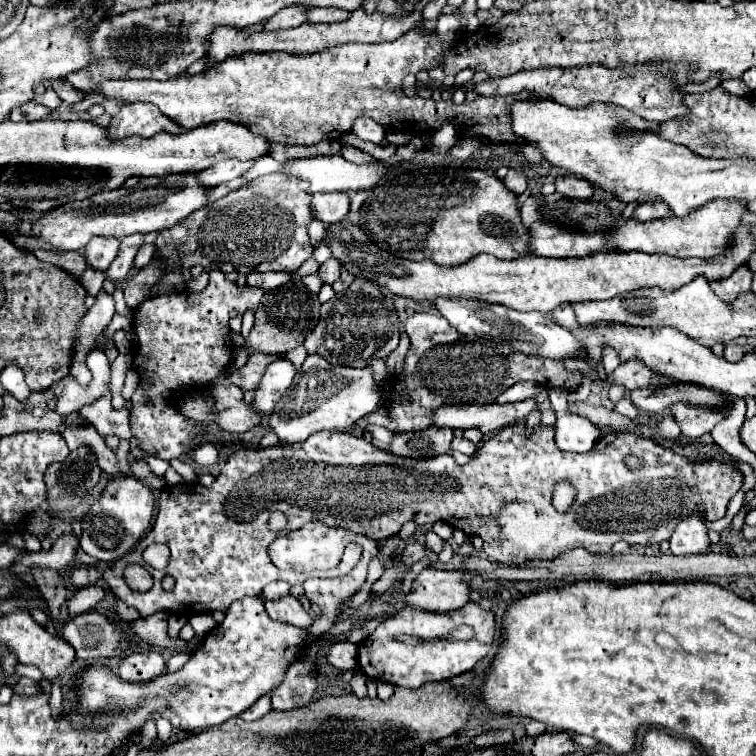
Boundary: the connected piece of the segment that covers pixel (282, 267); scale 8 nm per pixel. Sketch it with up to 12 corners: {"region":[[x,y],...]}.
{"region":[[257,174],[159,232],[155,260],[295,272],[307,182]]}

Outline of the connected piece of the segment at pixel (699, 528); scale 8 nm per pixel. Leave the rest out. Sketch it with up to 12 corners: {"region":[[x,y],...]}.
{"region":[[695,508],[671,536],[673,554],[709,548],[705,516]]}

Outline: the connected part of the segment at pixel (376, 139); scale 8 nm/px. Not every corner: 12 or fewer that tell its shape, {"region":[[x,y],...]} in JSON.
{"region":[[373,118],[355,120],[351,132],[381,144],[385,128]]}

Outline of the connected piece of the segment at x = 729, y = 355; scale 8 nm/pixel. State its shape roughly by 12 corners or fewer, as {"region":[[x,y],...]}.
{"region":[[735,342],[725,344],[725,360],[739,362],[745,356],[745,348]]}

